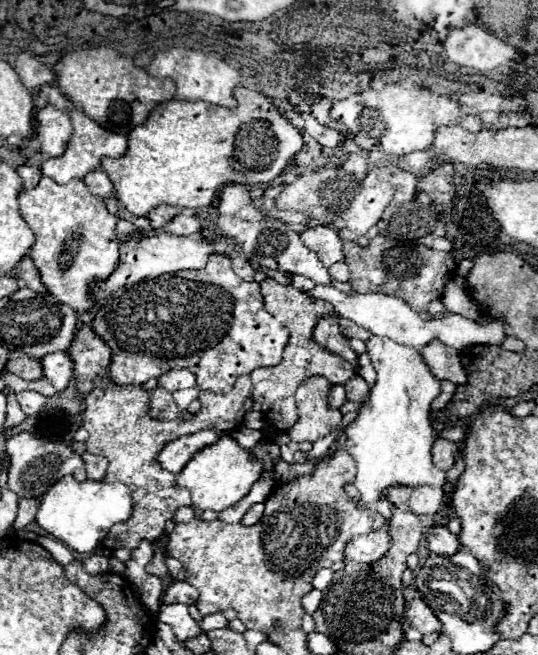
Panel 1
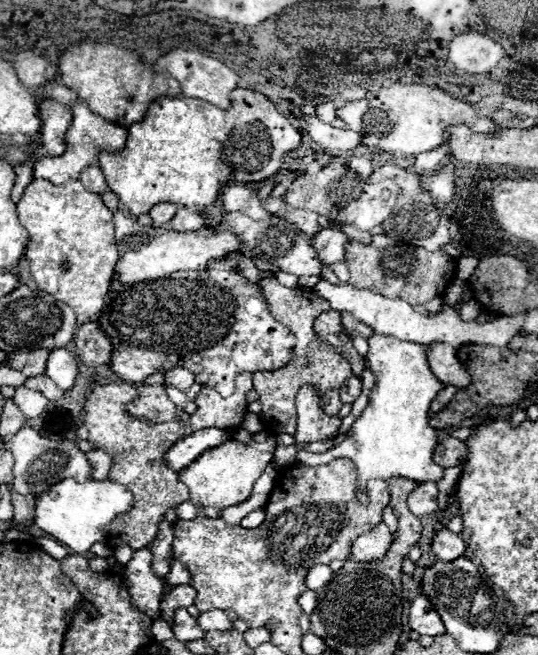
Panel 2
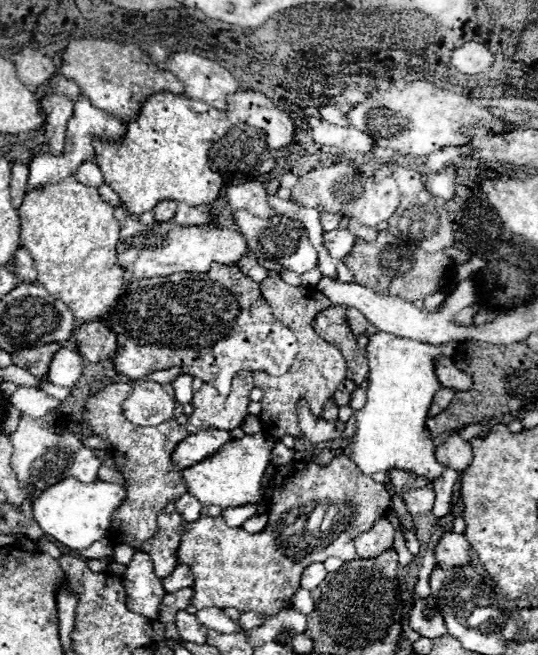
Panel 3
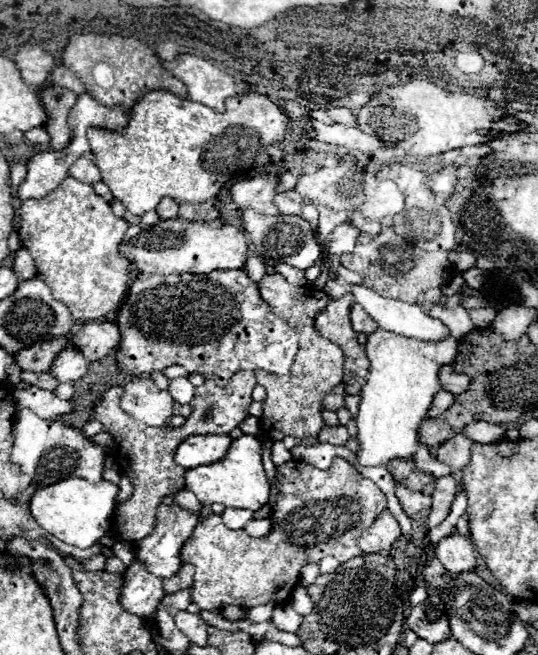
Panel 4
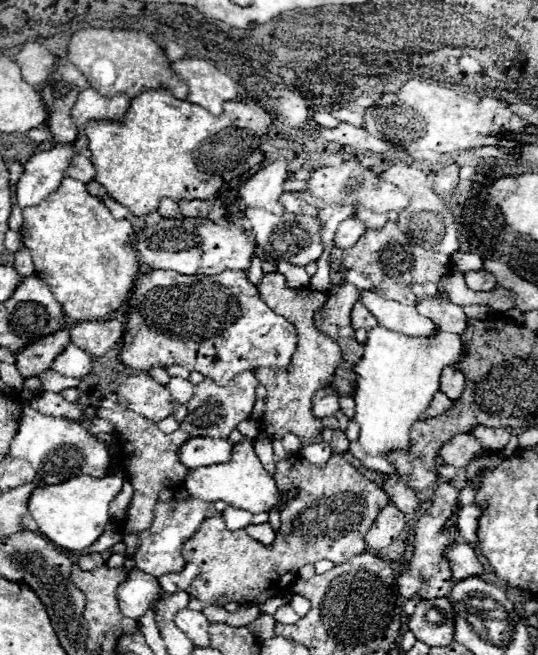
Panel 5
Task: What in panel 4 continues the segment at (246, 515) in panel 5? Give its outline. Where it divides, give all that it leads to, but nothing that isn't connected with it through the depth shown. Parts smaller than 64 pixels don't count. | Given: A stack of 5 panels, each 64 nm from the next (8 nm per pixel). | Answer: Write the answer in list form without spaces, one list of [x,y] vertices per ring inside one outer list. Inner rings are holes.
[[[226,508],[222,512],[222,520],[230,530],[244,528],[252,518],[254,518],[254,512],[246,510],[246,508]]]

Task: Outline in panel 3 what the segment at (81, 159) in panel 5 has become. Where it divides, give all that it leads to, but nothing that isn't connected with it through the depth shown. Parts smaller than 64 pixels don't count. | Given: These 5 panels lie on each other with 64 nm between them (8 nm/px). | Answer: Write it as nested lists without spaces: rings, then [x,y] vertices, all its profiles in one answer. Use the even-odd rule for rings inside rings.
[[[86,162],[86,164],[82,164],[82,166],[76,170],[76,174],[74,174],[74,176],[76,176],[82,184],[92,186],[92,188],[98,188],[98,186],[102,186],[102,184],[104,184],[102,172],[100,172],[98,164],[94,164],[94,162]]]

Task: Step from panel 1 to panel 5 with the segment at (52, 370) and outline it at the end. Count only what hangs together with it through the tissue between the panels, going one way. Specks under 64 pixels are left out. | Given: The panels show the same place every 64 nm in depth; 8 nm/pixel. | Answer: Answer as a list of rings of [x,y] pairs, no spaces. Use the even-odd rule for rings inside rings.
[[[70,344],[70,348],[66,348],[66,352],[62,352],[62,356],[58,356],[58,360],[54,360],[52,364],[54,372],[68,378],[84,378],[90,372],[90,368],[92,368],[92,358],[74,344]]]

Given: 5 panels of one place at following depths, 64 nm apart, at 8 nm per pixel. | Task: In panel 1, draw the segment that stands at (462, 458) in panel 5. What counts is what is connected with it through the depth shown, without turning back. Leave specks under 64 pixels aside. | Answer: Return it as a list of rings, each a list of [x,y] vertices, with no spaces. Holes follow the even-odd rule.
[[[436,438],[434,446],[432,446],[432,462],[434,466],[446,470],[454,466],[454,450],[460,450],[462,444],[460,442],[450,442],[446,438]]]

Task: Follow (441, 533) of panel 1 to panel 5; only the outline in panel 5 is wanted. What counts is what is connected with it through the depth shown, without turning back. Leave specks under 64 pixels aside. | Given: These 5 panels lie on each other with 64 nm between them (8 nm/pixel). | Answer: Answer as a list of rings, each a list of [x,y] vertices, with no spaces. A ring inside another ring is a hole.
[[[466,542],[450,544],[450,548],[446,548],[446,560],[450,560],[454,580],[462,580],[468,576],[480,576],[484,572],[474,548]]]

